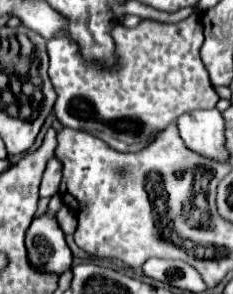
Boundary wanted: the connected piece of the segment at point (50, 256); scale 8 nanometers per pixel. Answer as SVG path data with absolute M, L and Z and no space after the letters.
M56 194L50 199L49 210L33 218L25 236L27 258L31 260L31 266L41 272L63 274L65 270L71 268L73 262L71 250L65 242L65 234L53 218L55 210L59 210L61 206L63 206L61 195Z

